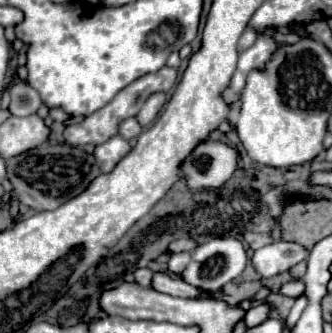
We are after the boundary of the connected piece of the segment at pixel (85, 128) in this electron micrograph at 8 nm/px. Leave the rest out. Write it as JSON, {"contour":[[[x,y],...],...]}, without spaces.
{"contour":[[[163,66],[161,70],[157,70],[157,72],[153,72],[153,74],[145,74],[145,76],[137,78],[135,82],[131,82],[129,86],[125,86],[107,106],[103,106],[101,110],[93,112],[93,114],[87,116],[87,118],[83,118],[81,122],[77,122],[77,124],[73,124],[73,126],[67,126],[65,132],[63,132],[65,142],[71,144],[71,146],[85,146],[85,144],[95,144],[95,146],[97,146],[97,144],[107,142],[109,138],[113,138],[113,136],[119,134],[119,124],[121,124],[125,118],[135,116],[151,94],[171,90],[171,86],[175,84],[175,80],[177,80],[177,70],[175,70],[175,68],[169,68],[169,66]]]}

